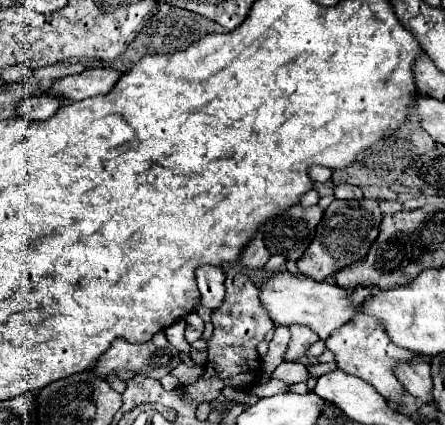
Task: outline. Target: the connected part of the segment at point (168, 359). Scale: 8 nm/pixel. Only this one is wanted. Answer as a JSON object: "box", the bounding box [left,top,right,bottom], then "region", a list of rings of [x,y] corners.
{"box":[93,333,179,379],"region":[[[157,333],[151,341],[131,345],[115,341],[97,361],[93,371],[105,379],[113,371],[129,371],[129,375],[145,375],[161,379],[179,365],[179,351],[167,341],[165,333]]]}

